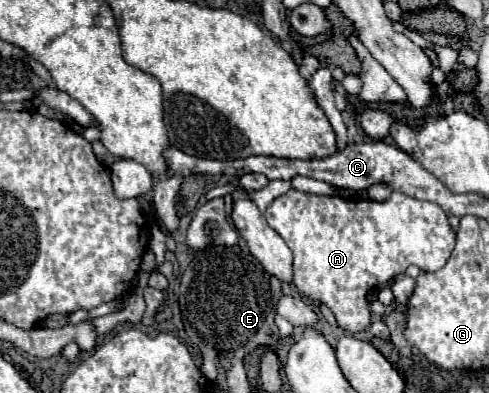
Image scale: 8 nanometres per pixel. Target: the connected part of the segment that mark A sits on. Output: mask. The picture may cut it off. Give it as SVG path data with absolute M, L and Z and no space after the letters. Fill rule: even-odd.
M290 189L264 211L268 225L286 241L294 253L292 283L300 295L312 301L326 303L334 313L338 325L348 333L364 331L370 325L368 297L378 287L384 287L396 275L402 275L408 265L418 265L422 271L438 271L446 265L454 251L456 237L448 225L448 217L440 205L420 201L394 191L388 201L354 201L344 197L320 197Z

